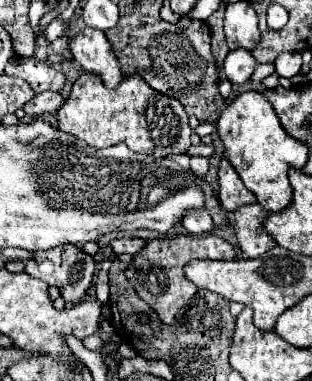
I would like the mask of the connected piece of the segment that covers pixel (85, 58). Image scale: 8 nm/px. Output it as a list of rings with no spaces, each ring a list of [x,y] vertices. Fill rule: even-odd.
[[[86,28],[82,36],[70,36],[70,52],[86,72],[100,76],[106,88],[116,88],[124,80],[112,44],[102,30]]]

